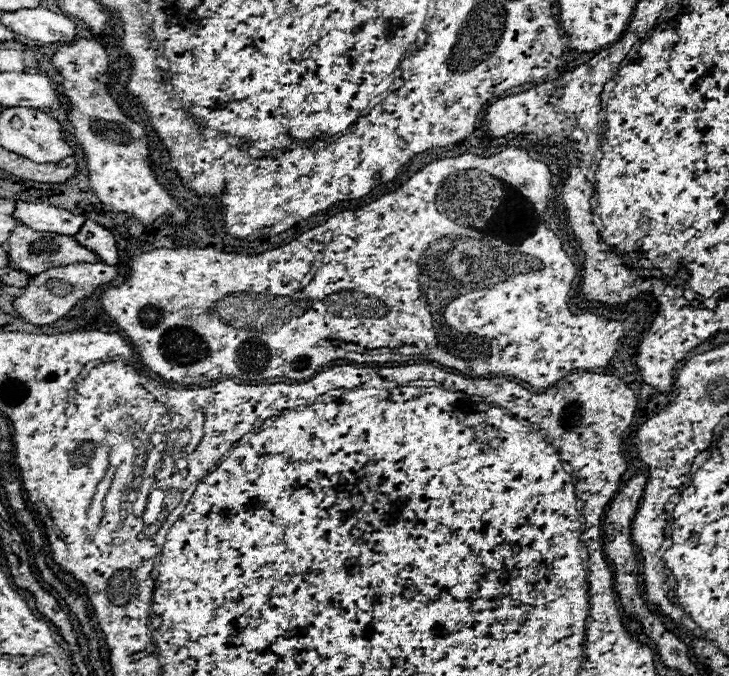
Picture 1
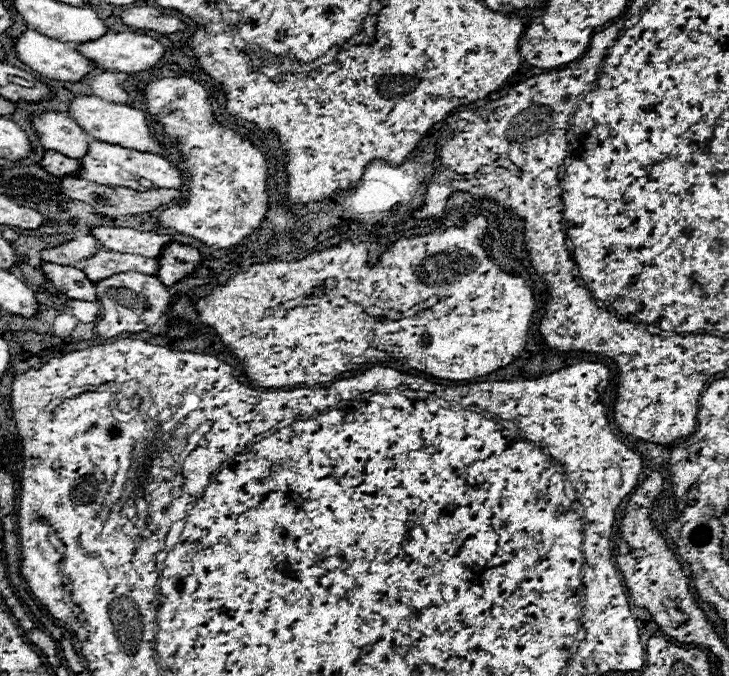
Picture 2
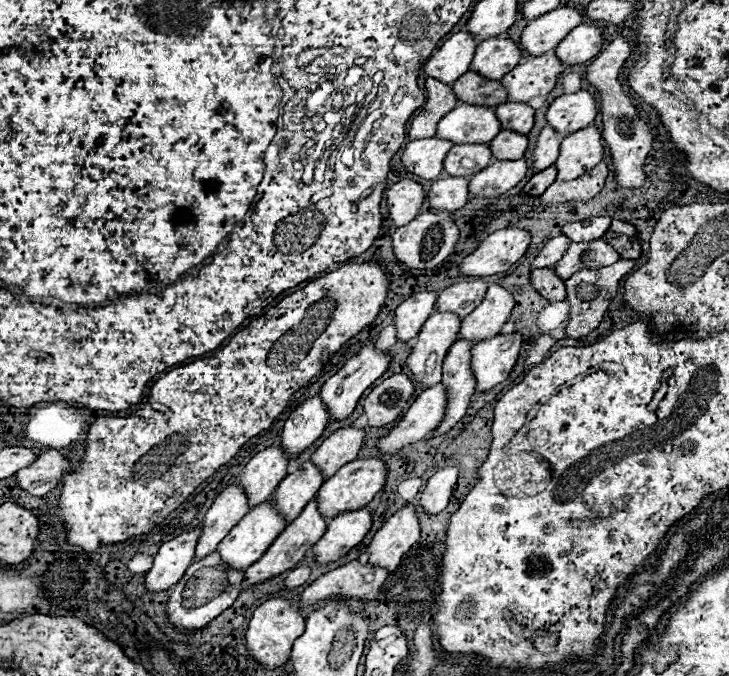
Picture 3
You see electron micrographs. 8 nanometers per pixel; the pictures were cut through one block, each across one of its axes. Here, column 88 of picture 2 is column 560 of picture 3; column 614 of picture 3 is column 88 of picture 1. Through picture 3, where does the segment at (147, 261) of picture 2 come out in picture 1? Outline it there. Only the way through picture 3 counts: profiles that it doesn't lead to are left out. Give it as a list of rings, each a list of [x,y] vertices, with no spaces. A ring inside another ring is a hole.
[[[18,224],[14,232],[10,232],[10,240],[6,242],[6,252],[10,258],[12,268],[22,268],[28,274],[44,272],[52,266],[66,266],[72,262],[100,262],[96,254],[92,254],[88,248],[80,246],[72,236],[54,234],[54,232],[36,232],[24,224]]]

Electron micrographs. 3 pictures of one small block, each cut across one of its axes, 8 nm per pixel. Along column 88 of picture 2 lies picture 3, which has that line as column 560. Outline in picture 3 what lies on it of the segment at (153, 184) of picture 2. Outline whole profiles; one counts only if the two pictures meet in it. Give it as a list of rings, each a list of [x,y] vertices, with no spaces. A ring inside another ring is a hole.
[[[582,128],[574,134],[568,134],[562,140],[556,166],[556,180],[572,180],[576,176],[584,176],[584,172],[592,170],[604,158],[604,146],[598,128]]]

